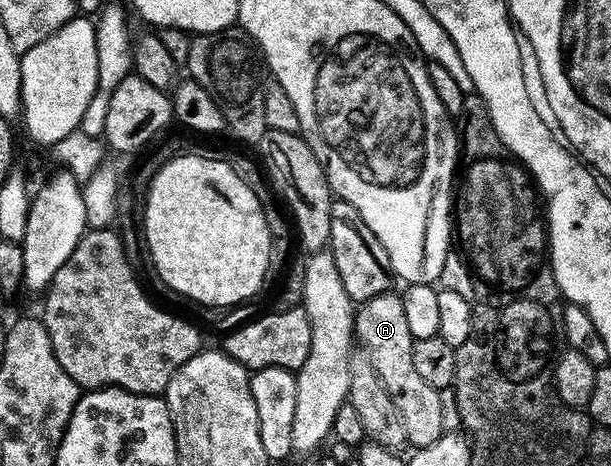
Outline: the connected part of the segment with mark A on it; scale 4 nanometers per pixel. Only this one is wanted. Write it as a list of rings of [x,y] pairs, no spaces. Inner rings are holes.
[[[388,292],[373,296],[373,300],[362,303],[355,312],[354,337],[367,349],[366,361],[377,372],[385,392],[393,396],[401,424],[405,424],[405,436],[412,447],[428,446],[443,437],[443,398],[440,391],[429,388],[429,383],[417,373],[413,365],[415,338],[409,332],[405,317],[405,304],[398,293]]]

